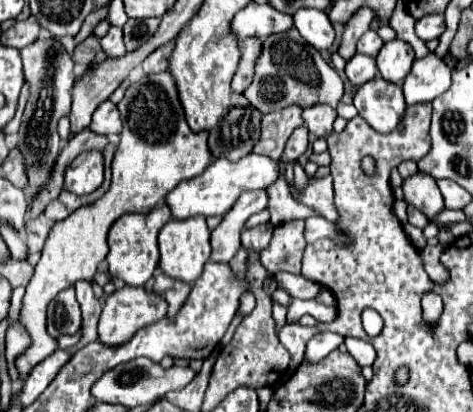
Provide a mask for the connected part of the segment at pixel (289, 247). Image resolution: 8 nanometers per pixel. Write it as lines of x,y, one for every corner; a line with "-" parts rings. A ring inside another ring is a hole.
289,221
273,231
273,239
269,247
261,253
261,265
271,273
289,271
299,275
301,273
301,257
305,249
305,237
303,237
303,221

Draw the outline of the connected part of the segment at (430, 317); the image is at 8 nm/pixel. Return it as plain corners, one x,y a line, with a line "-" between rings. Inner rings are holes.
427,293
423,297
423,319
429,327
435,327
439,317
443,313
443,303
441,303
441,297
435,295
435,293

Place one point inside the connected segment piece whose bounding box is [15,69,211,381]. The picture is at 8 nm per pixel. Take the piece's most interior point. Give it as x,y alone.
157,151

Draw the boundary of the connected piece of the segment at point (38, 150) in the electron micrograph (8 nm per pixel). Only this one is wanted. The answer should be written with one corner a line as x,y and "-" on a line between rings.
55,37
37,39
29,47
23,47
21,59
23,59
25,81
29,85
31,95
29,95
29,101
27,101
23,119
21,119
17,147
21,149
25,163
27,163
29,195
33,197
37,189
49,179
51,167
57,159
57,153
61,147
61,139
57,135
57,121
63,115
69,115
71,111
71,89
75,83
75,73
73,73
71,55
65,51
65,47

